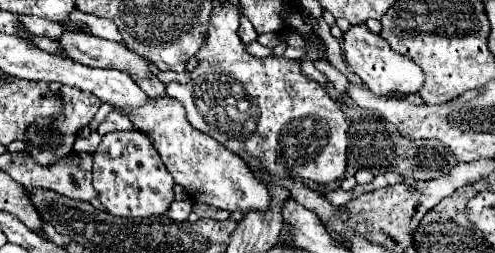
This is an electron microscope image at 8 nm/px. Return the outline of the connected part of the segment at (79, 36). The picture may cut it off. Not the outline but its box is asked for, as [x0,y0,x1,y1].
[57,30,147,76]

